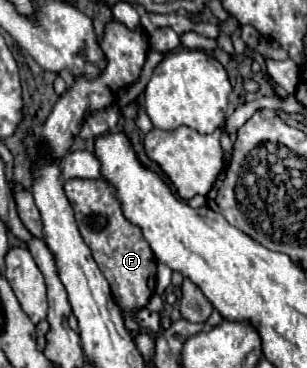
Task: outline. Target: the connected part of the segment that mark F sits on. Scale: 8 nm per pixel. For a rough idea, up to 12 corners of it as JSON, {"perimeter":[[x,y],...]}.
{"perimeter":[[112,186],[64,190],[128,330],[156,288],[156,258]]}

